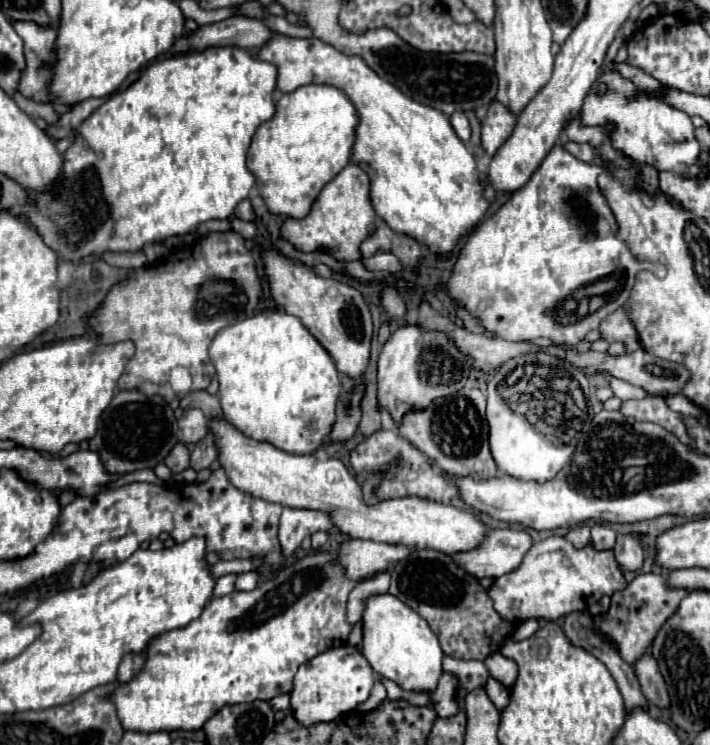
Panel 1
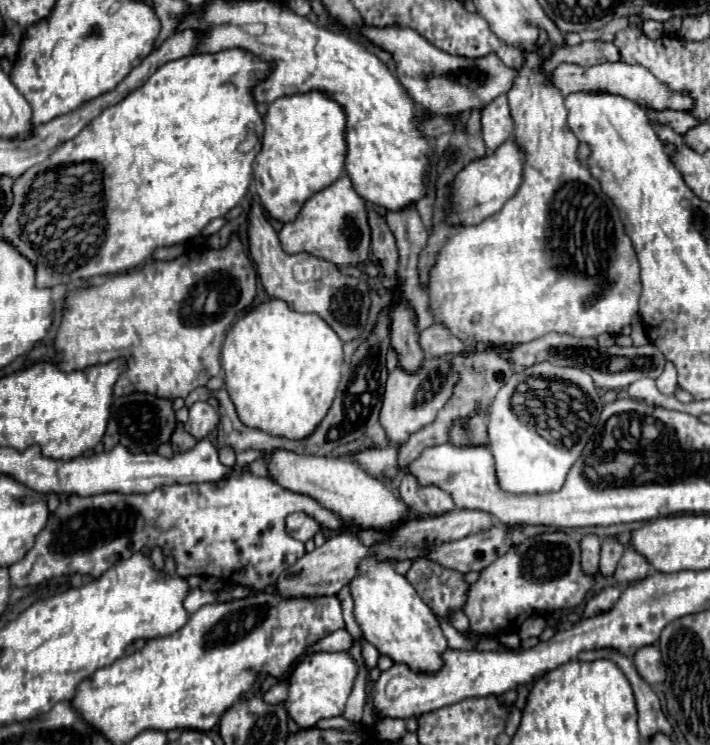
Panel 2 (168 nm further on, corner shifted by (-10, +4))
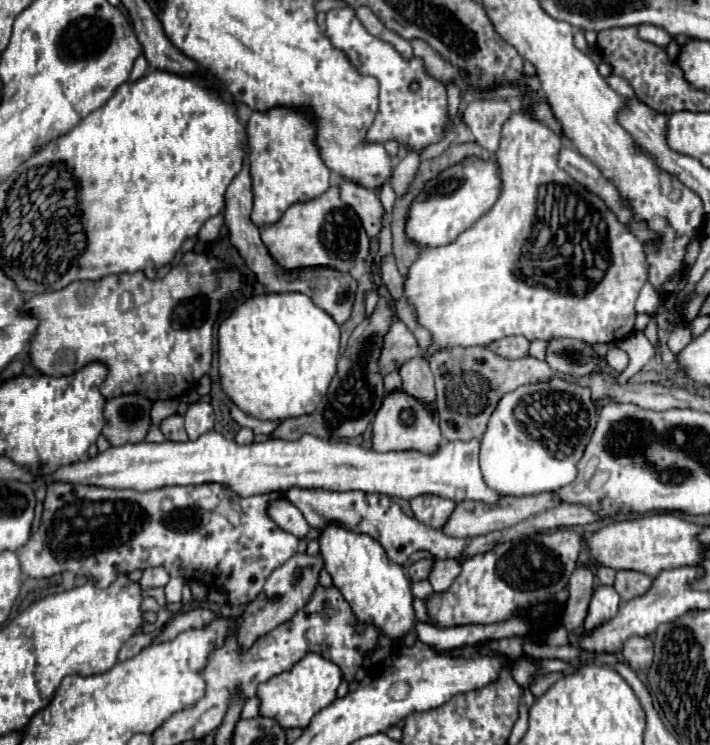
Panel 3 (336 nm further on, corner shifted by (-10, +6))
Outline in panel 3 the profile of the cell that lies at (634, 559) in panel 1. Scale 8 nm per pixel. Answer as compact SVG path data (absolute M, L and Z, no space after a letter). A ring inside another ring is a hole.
M618 571L614 589L618 591L622 601L628 601L628 597L640 597L648 591L648 585L652 585L652 579L638 571Z

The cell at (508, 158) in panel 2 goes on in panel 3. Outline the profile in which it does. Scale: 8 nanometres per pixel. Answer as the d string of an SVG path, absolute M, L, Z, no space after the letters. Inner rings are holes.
M468 157L462 163L444 169L438 177L430 179L422 193L412 201L410 209L408 209L408 217L406 217L406 237L420 245L420 247L440 247L440 245L448 245L452 243L464 229L468 229L474 221L478 221L498 199L500 195L500 175L498 175L498 165L494 159L484 161L478 157Z

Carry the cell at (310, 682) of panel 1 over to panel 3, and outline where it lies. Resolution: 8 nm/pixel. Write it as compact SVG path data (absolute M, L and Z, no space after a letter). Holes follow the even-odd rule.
M308 653L288 671L278 673L270 681L258 685L256 697L260 701L260 715L276 717L282 729L294 729L294 727L304 729L320 709L328 707L336 699L336 689L340 683L342 683L342 673L332 661L324 659L318 653Z

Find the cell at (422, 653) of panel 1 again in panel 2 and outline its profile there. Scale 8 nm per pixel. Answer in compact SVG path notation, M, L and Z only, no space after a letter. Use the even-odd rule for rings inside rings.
M368 557L360 565L360 575L350 583L352 597L354 597L354 615L364 633L364 637L378 649L380 655L390 657L394 663L402 663L412 667L416 673L436 673L444 665L444 651L446 651L446 637L440 629L438 619L434 617L432 609L418 597L414 587L406 581L404 575L394 571L394 565L384 561L376 561L376 557Z

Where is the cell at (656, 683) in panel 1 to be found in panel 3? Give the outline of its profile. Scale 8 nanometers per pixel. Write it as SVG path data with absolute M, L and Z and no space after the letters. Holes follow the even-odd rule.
M630 637L622 647L622 657L634 671L644 671L650 667L654 651L648 637Z

